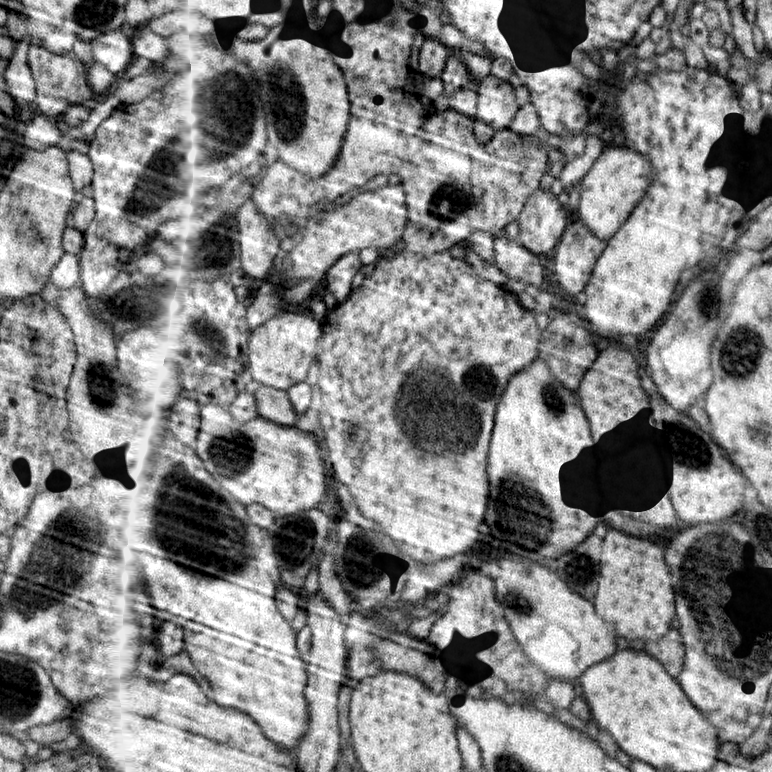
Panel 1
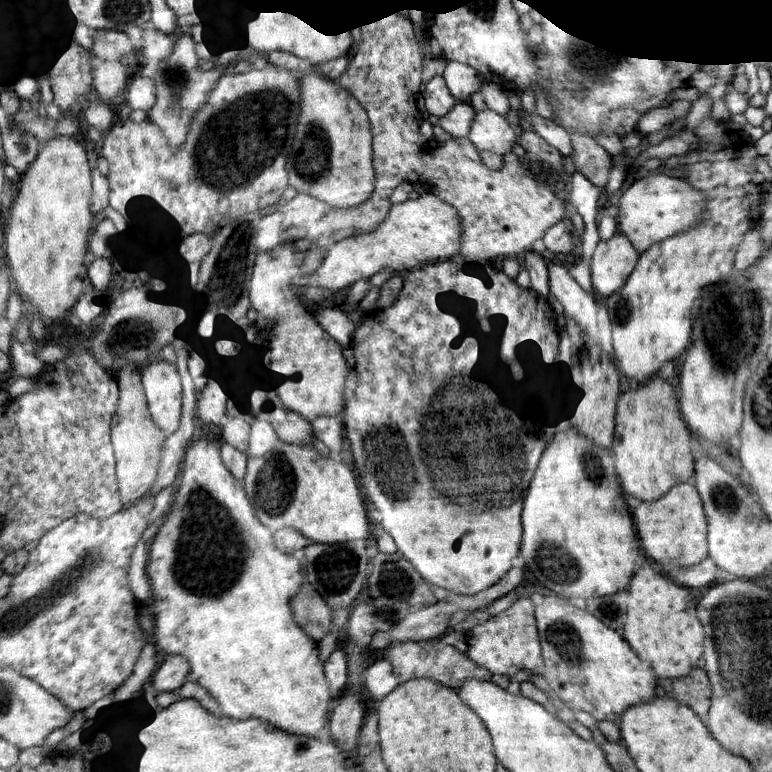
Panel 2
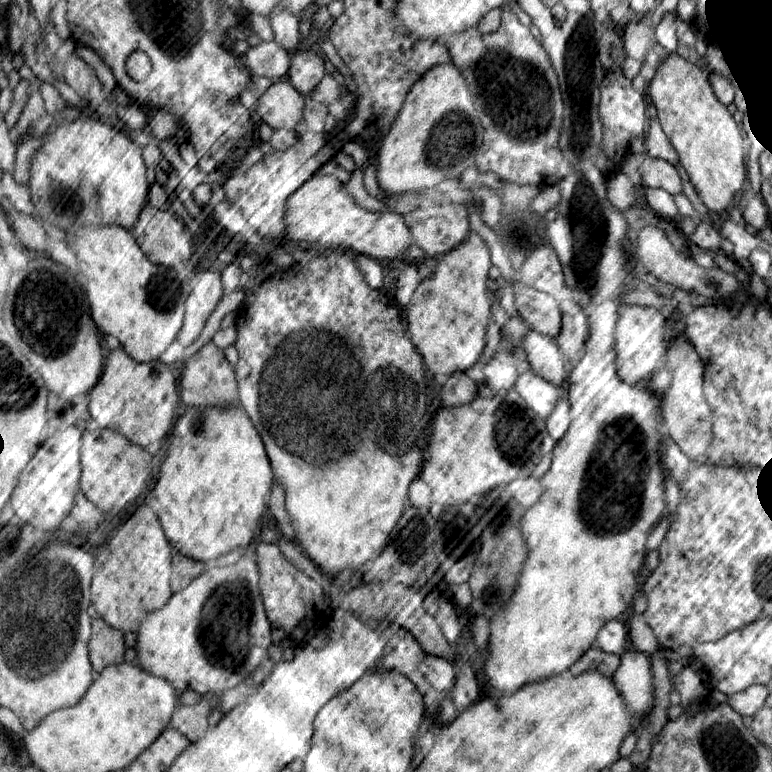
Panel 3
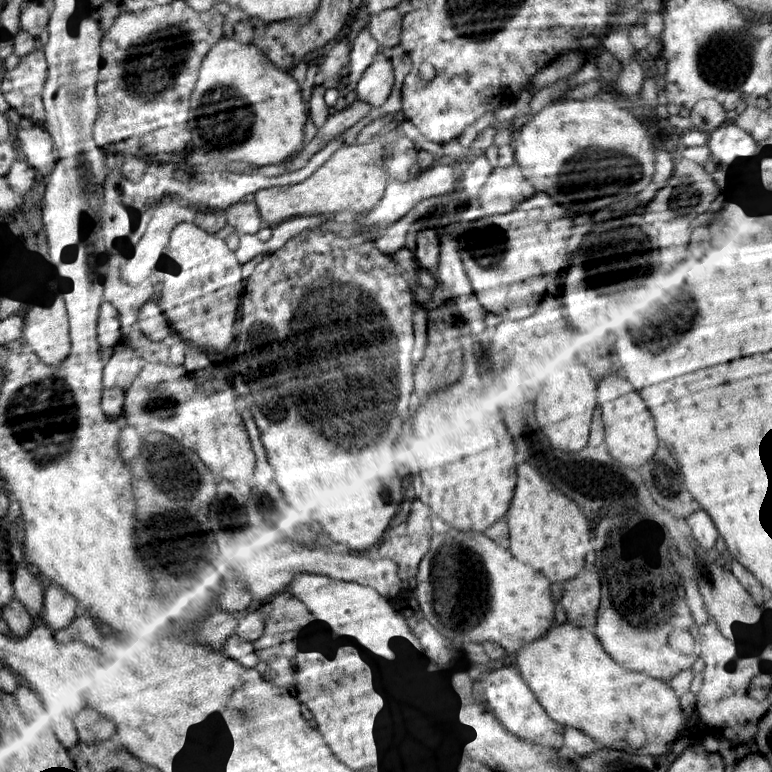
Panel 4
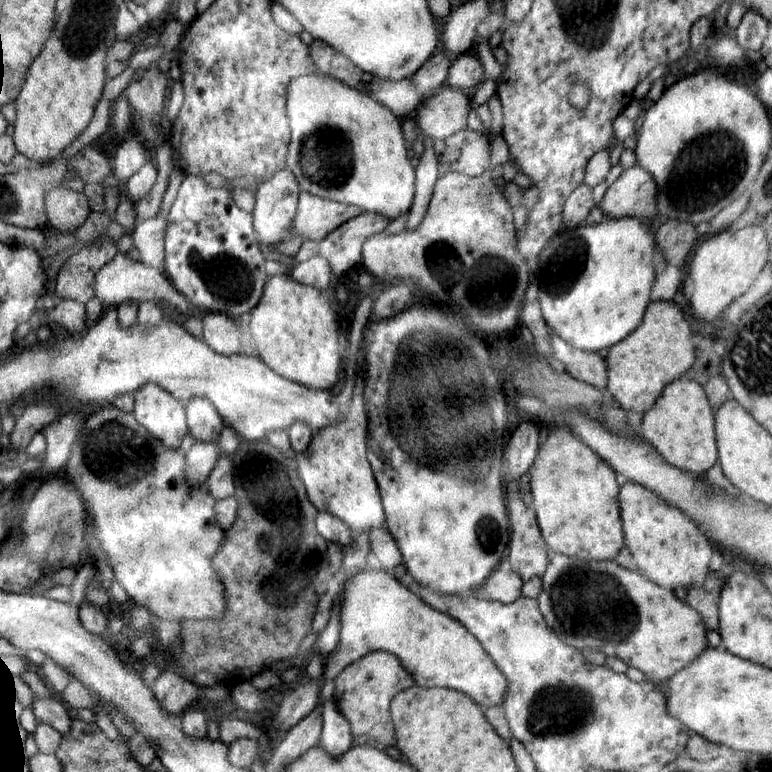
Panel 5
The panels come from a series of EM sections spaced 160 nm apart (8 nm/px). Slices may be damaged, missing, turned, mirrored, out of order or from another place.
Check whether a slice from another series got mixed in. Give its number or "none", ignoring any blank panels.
none

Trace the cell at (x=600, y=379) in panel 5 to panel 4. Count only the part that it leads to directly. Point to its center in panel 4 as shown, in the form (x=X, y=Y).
(x=451, y=277)

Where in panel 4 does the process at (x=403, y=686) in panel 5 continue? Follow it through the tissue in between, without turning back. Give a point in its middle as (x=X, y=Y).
(x=285, y=615)

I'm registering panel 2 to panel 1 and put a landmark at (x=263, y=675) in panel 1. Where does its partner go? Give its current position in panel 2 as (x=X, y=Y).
(x=296, y=692)

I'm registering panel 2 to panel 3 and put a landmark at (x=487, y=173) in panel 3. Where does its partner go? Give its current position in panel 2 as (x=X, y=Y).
(x=264, y=211)

